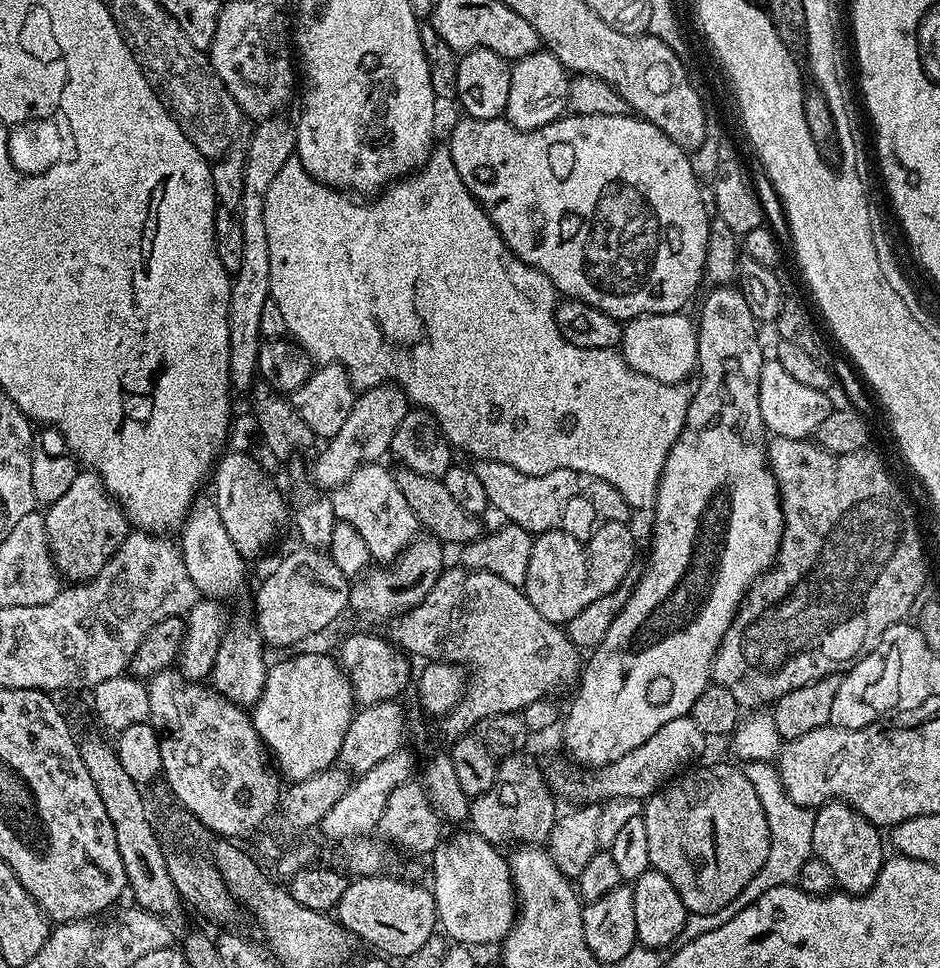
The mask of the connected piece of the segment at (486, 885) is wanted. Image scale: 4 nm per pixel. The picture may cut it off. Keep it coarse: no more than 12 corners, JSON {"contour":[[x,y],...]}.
{"contour":[[471,830],[431,853],[443,933],[501,943],[518,915],[507,857]]}

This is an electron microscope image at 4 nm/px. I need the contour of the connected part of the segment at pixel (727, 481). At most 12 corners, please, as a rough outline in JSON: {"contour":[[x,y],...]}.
{"contour":[[736,286],[640,585],[562,716],[595,770],[687,713],[784,533]]}

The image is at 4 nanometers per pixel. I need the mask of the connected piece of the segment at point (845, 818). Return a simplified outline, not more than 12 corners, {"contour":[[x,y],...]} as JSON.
{"contour":[[843,802],[815,809],[815,859],[836,888],[876,885],[881,829]]}

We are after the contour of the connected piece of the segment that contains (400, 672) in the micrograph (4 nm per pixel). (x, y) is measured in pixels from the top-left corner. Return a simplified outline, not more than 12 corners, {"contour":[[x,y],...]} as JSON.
{"contour":[[368,632],[340,644],[360,706],[394,700],[414,676],[409,653]]}

